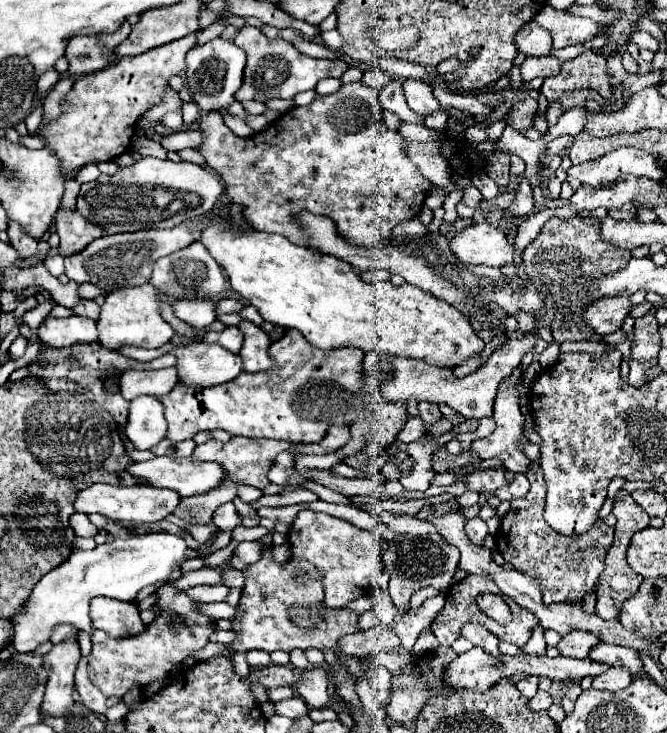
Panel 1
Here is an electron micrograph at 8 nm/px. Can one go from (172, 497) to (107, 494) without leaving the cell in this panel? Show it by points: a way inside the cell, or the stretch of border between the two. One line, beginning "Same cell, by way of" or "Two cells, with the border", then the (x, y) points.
Same cell, by way of (139, 493)

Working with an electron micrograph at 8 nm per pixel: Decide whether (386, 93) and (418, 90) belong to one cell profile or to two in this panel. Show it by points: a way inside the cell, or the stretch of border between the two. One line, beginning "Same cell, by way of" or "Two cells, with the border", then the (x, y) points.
Two cells, with the border (403, 80), (402, 89), (410, 109), (419, 116), (425, 117)

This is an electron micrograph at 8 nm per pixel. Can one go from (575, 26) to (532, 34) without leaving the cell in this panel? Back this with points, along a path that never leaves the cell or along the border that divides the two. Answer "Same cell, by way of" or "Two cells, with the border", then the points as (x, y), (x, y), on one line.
Two cells, with the border (533, 20), (533, 22), (536, 22), (540, 27), (543, 27), (544, 29), (546, 29), (546, 31), (548, 31), (548, 33), (550, 33), (553, 48)

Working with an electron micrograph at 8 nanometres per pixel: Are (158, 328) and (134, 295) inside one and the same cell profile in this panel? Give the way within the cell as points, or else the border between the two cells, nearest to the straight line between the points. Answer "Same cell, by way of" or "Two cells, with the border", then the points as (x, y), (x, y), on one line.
Same cell, by way of (149, 310)

